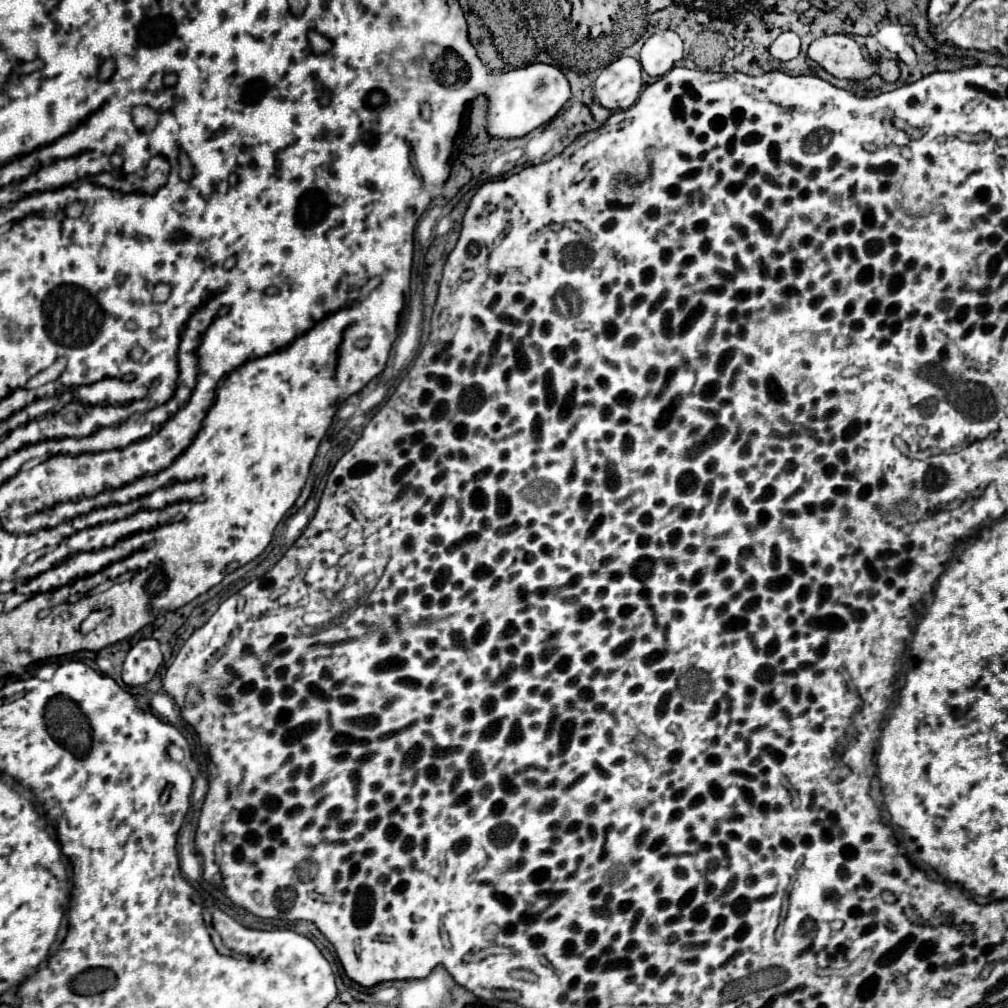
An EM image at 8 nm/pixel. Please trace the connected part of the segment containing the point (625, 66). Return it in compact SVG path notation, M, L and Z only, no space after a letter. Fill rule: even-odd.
M633 57L615 59L595 81L597 99L607 109L629 109L641 95L641 89L641 63Z

